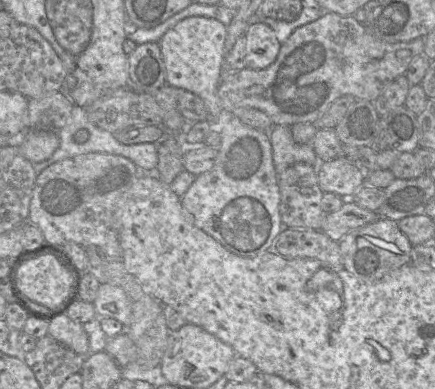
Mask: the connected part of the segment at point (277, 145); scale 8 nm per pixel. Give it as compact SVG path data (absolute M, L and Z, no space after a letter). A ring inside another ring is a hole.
M274 125L269 132L269 138L277 178L289 166L298 162L318 166L318 156L312 145L297 144L293 140L291 126Z

